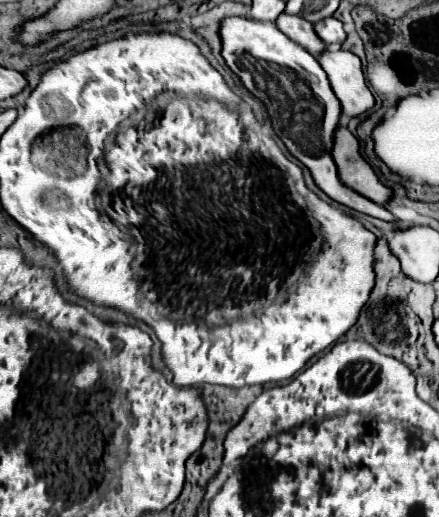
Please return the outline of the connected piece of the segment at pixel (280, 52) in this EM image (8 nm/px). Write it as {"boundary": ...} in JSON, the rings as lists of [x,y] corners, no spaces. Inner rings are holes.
{"boundary":[[[230,16],[228,20],[222,20],[220,36],[226,64],[242,80],[242,84],[266,104],[276,134],[312,172],[316,186],[320,186],[320,190],[338,204],[386,222],[396,222],[394,214],[390,214],[384,206],[352,192],[352,188],[342,184],[338,178],[336,164],[332,160],[332,132],[336,132],[340,124],[342,108],[318,60],[282,34],[276,24],[262,24],[252,18]]]}

